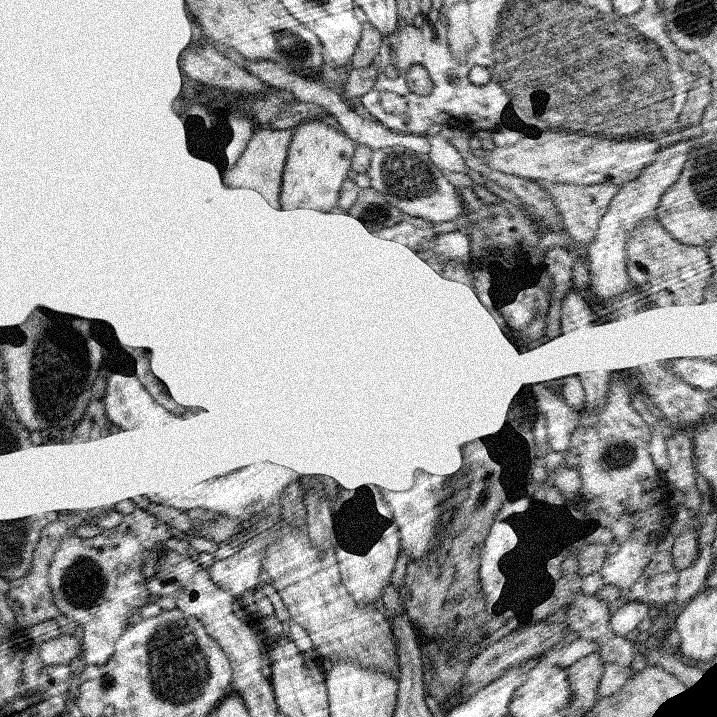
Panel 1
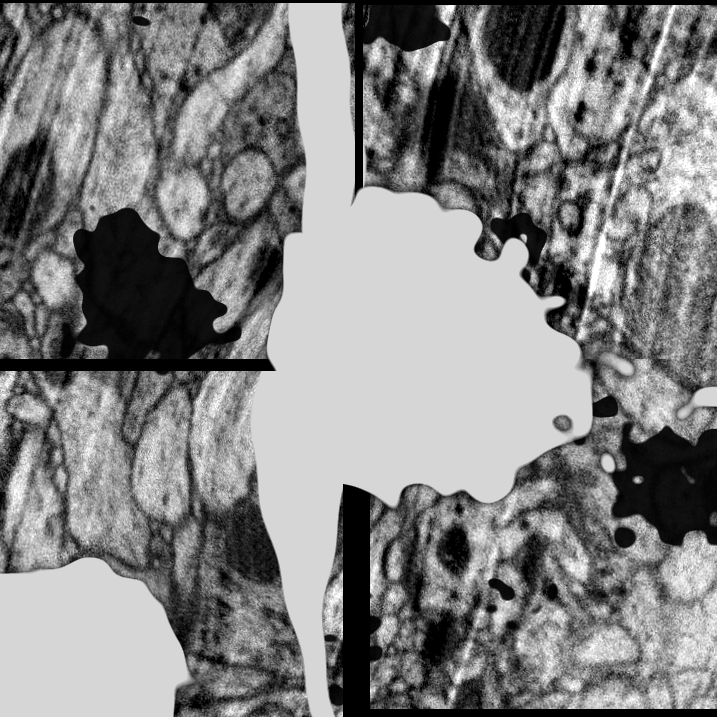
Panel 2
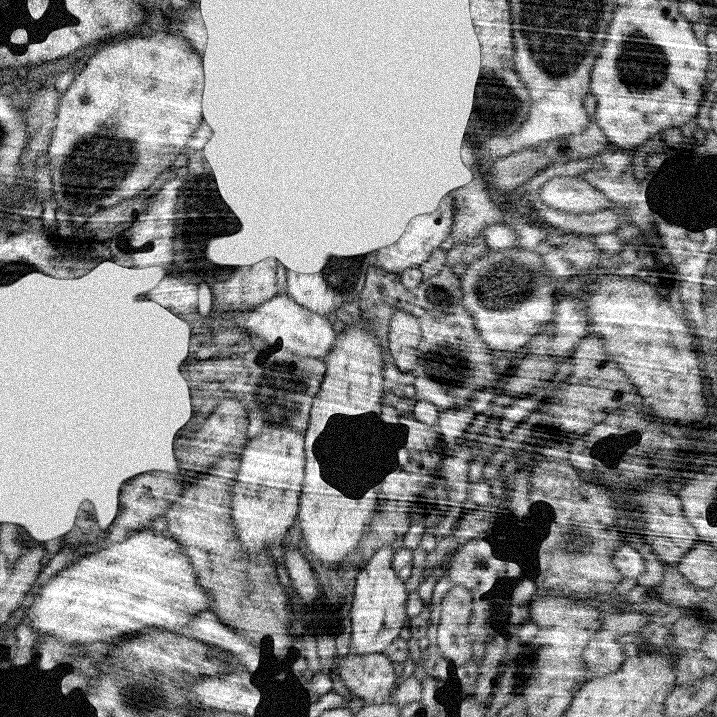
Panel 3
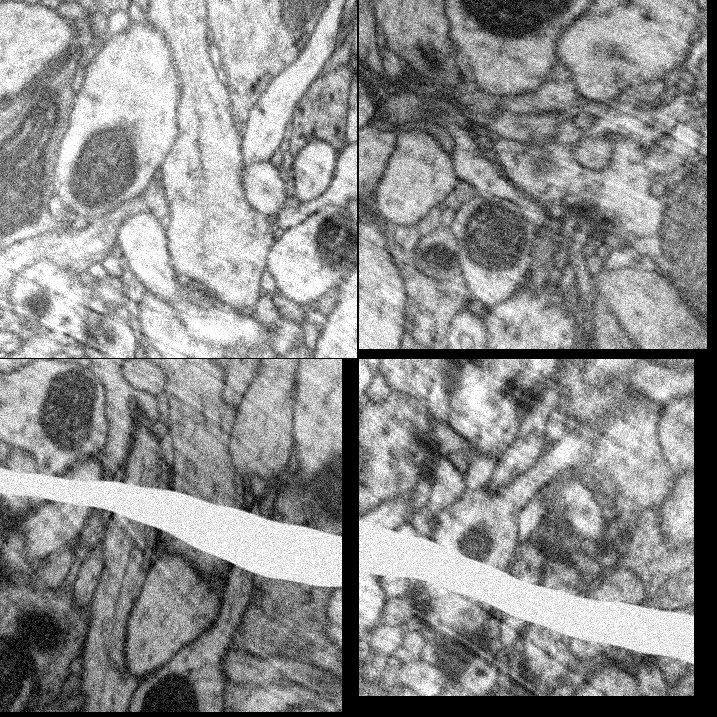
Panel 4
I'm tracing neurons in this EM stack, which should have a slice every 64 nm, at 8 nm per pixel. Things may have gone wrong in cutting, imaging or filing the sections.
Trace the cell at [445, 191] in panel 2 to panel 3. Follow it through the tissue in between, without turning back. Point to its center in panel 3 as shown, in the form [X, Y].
[409, 234]

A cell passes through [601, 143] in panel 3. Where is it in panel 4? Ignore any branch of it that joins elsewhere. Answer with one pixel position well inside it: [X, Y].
[556, 97]

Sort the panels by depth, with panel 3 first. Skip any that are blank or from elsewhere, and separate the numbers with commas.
3, 1, 4, 2

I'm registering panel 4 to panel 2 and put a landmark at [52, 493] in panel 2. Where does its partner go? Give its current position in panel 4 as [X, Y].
[161, 460]

